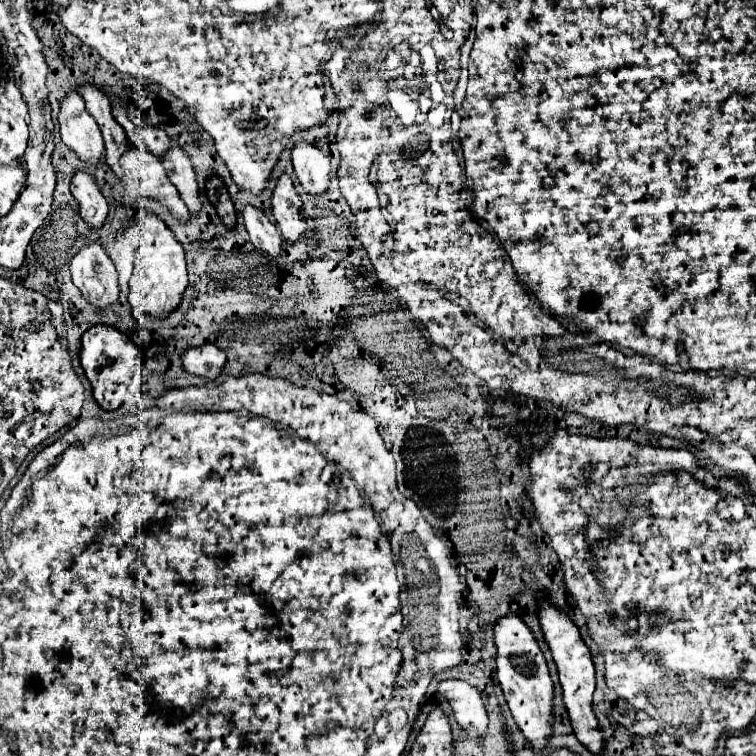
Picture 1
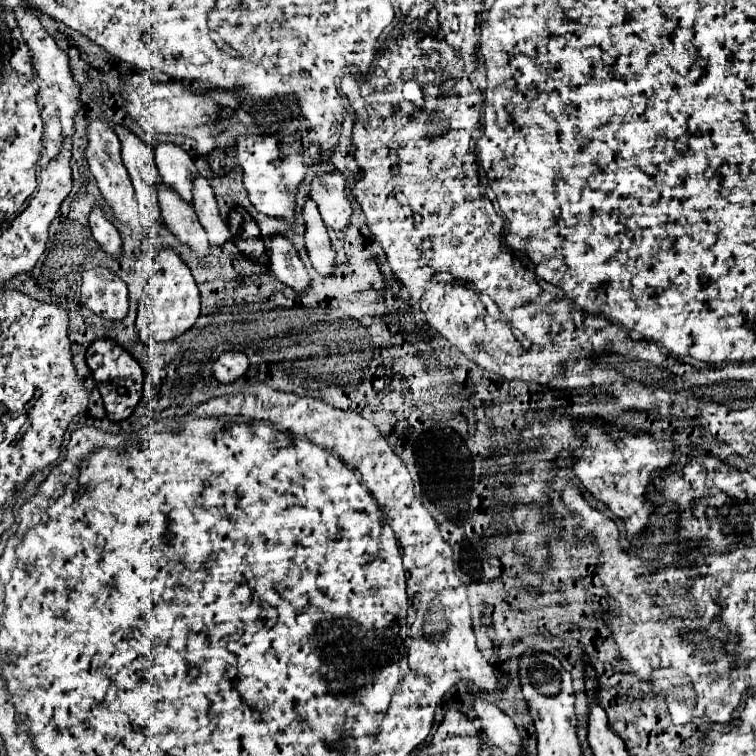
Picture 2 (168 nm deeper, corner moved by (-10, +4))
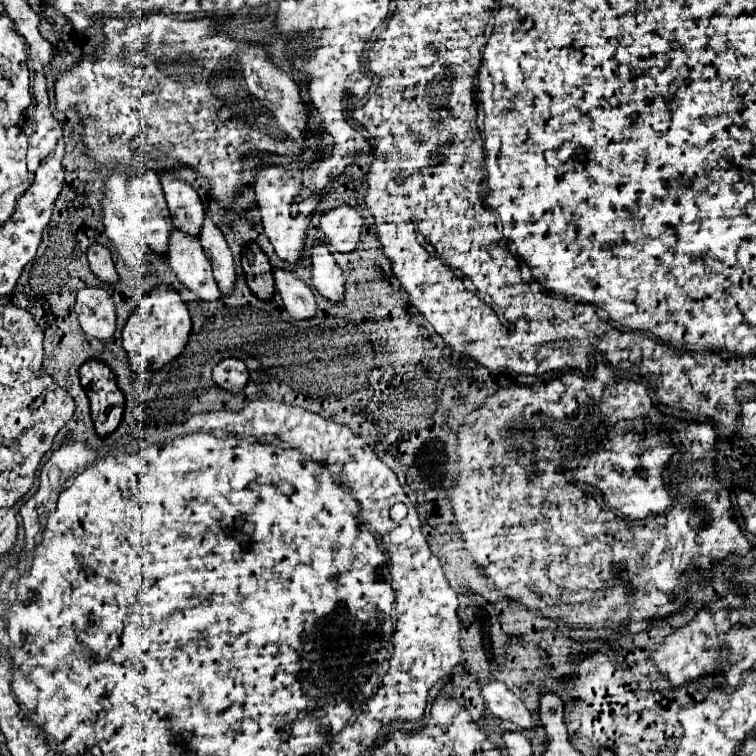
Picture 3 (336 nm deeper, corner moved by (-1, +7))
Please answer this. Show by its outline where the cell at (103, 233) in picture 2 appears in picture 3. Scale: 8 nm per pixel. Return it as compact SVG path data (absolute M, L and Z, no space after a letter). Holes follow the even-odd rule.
M94 242L88 248L88 262L90 262L90 270L106 284L114 284L118 280L116 270L114 270L114 260L112 260L112 252L100 244Z

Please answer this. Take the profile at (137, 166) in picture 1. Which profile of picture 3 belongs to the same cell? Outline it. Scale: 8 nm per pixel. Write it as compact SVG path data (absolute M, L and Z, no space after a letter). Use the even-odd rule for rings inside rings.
M178 230L170 232L170 248L166 252L166 258L172 270L178 274L178 280L200 300L220 298L210 262L206 260L200 242L194 240L194 236L186 236L186 232Z

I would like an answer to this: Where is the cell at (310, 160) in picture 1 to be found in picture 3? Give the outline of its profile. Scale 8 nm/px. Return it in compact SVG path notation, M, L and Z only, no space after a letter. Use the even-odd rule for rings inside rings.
M338 204L320 214L320 228L338 252L350 252L356 248L362 226L364 218L348 204Z

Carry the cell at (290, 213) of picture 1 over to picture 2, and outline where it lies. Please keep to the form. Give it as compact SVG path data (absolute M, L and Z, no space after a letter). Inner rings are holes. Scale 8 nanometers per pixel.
M307 199L305 209L303 209L303 219L307 223L307 231L305 231L305 245L309 251L309 259L313 269L321 275L321 277L333 277L335 275L335 251L331 249L331 241L327 235L327 227L319 215L319 209L315 207L315 203L311 199Z

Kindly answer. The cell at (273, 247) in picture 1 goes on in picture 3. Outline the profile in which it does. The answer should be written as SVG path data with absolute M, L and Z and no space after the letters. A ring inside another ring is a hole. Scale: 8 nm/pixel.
M272 268L272 274L274 274L274 286L280 292L282 302L292 318L304 320L316 314L314 292L302 278L298 278L294 270Z

